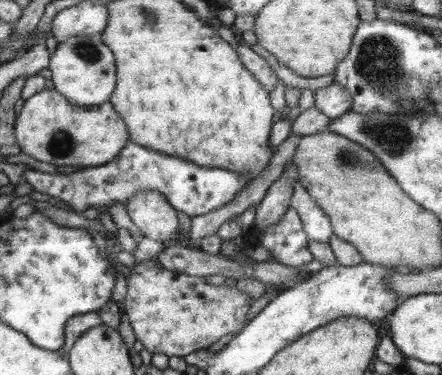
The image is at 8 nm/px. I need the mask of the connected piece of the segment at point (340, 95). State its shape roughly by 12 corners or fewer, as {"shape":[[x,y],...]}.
{"shape":[[334,83],[315,92],[315,108],[332,121],[355,103],[345,87]]}

